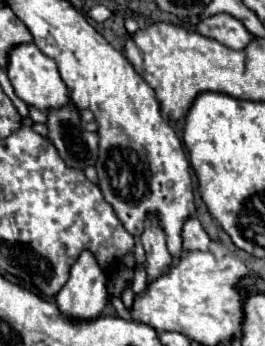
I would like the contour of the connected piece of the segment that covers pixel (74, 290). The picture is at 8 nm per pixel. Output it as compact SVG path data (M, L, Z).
M88 249L70 267L70 279L54 299L64 315L76 315L76 319L96 319L102 313L108 303L106 275Z

